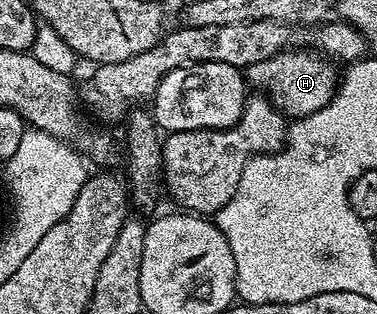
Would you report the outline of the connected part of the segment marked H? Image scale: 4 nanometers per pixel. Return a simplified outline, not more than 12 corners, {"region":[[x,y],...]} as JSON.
{"region":[[315,49],[245,69],[287,117],[317,113],[337,90],[336,64]]}

